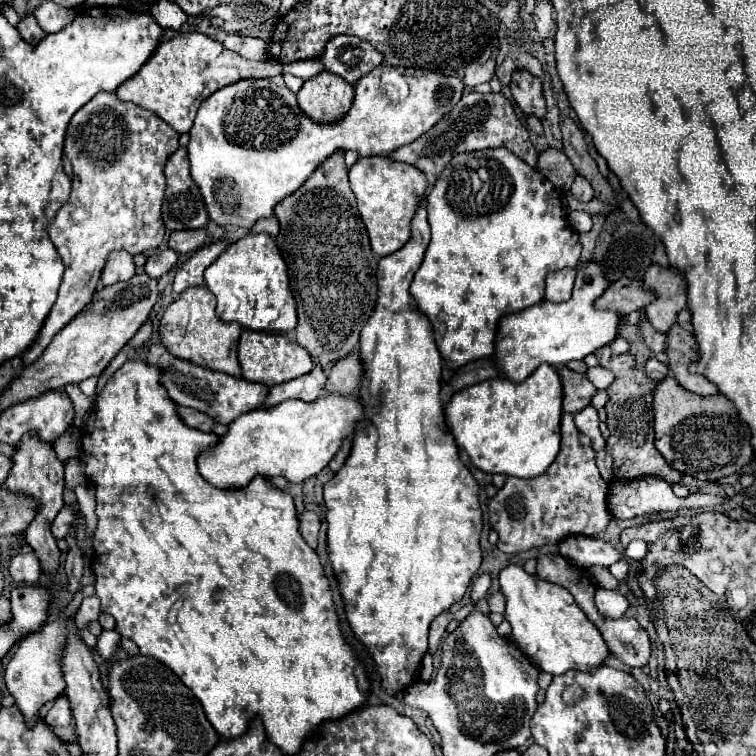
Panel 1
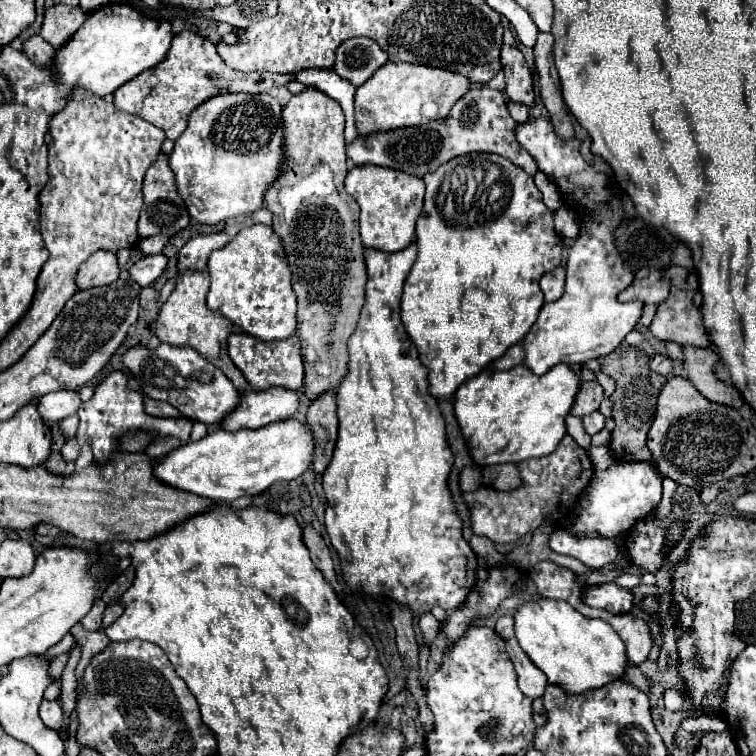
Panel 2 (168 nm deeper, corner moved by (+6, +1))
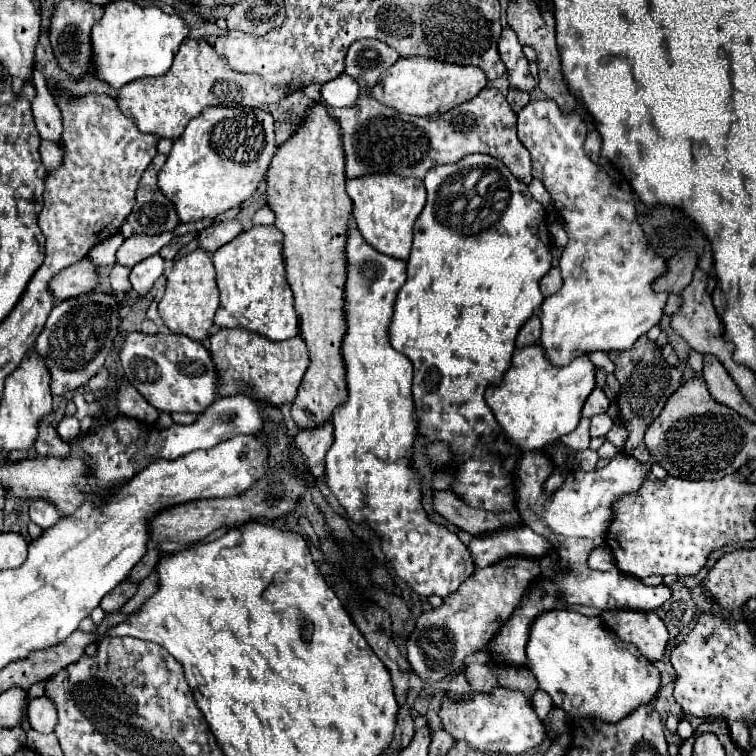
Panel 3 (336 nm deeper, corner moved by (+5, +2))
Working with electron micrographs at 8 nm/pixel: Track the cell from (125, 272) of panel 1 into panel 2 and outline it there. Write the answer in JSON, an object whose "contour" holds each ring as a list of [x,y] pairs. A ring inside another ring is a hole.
{"contour":[[[98,250],[94,252],[78,270],[78,288],[86,290],[86,288],[94,288],[94,286],[106,286],[114,280],[118,280],[120,268],[118,268],[118,260],[114,252],[106,252],[106,250]]]}

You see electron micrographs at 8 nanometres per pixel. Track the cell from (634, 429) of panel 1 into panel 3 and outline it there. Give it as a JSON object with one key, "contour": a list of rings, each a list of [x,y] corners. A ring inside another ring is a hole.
{"contour":[[[647,335],[639,337],[633,349],[627,351],[609,351],[609,357],[615,363],[615,377],[621,383],[621,391],[617,397],[617,407],[621,411],[621,417],[625,421],[625,427],[629,431],[629,439],[623,447],[623,453],[639,459],[639,461],[649,461],[649,451],[643,443],[643,435],[651,421],[661,413],[665,401],[681,387],[681,377],[683,371],[681,367],[667,365],[661,357],[661,347],[653,341],[647,339]]]}

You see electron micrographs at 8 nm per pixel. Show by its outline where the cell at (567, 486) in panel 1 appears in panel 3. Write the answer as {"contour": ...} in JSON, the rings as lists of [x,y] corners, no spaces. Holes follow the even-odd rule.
{"contour":[[[435,491],[433,493],[433,509],[441,517],[445,517],[449,523],[459,527],[461,531],[475,535],[483,535],[487,531],[495,531],[501,527],[513,527],[521,523],[521,517],[517,509],[513,511],[501,511],[501,513],[491,513],[483,509],[473,509],[461,499],[457,499],[451,491]]]}

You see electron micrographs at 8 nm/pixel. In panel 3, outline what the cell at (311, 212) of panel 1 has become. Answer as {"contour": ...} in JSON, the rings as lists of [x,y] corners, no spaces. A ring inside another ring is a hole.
{"contour":[[[313,105],[303,127],[275,151],[267,171],[267,201],[275,213],[275,227],[285,235],[283,261],[287,281],[295,295],[301,337],[309,347],[311,359],[297,397],[291,403],[291,417],[299,429],[315,429],[327,423],[333,411],[347,401],[341,341],[345,335],[345,241],[353,203],[345,193],[339,123],[327,117],[325,105]]]}

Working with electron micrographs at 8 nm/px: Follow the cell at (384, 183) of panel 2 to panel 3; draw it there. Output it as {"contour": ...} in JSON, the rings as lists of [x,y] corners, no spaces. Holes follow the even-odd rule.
{"contour":[[[365,175],[359,179],[349,179],[347,181],[347,193],[353,201],[353,217],[357,221],[357,227],[363,235],[363,239],[375,247],[379,253],[407,261],[411,253],[411,243],[413,243],[413,225],[419,217],[419,213],[425,207],[425,185],[419,179],[403,179],[399,175]]]}

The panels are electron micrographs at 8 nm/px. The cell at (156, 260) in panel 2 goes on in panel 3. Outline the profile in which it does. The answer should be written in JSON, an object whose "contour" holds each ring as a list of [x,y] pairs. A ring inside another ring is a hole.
{"contour":[[[151,255],[147,259],[143,259],[141,263],[137,263],[131,269],[131,285],[139,295],[147,295],[149,289],[153,287],[153,283],[163,275],[163,259],[159,255]]]}

